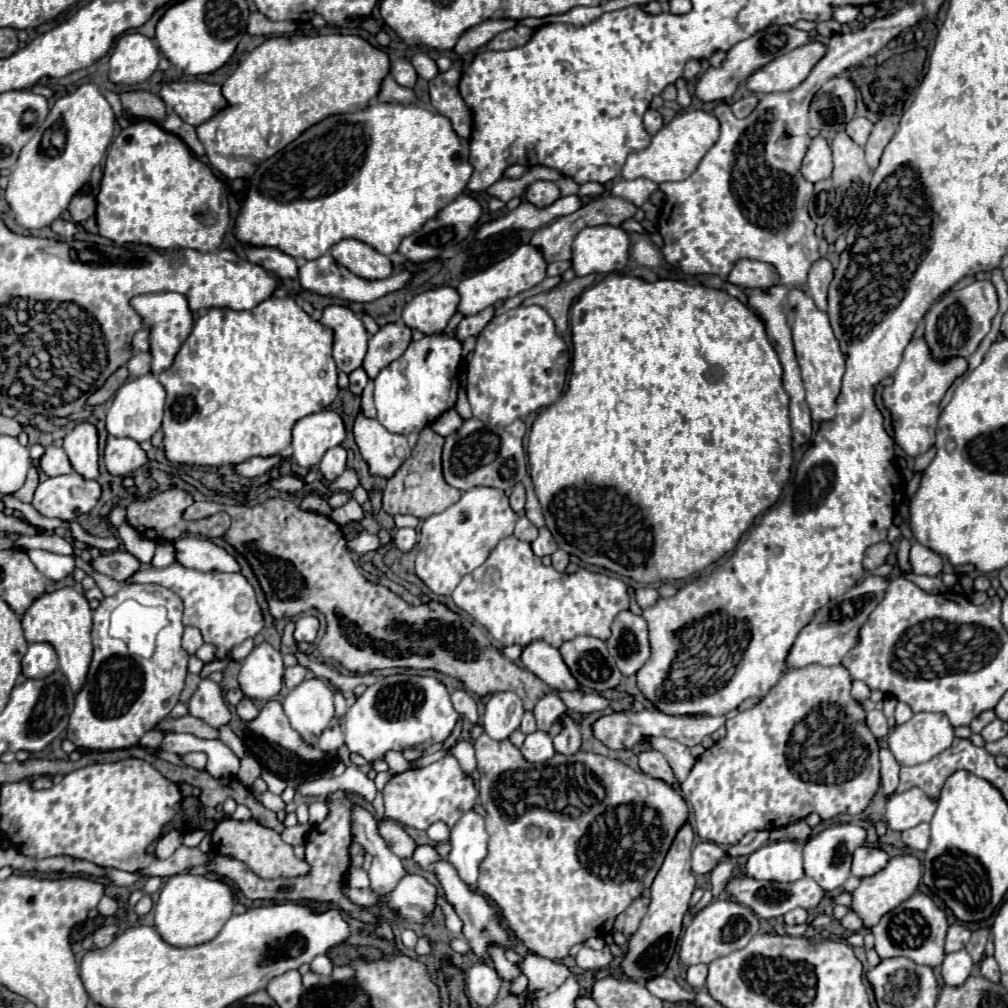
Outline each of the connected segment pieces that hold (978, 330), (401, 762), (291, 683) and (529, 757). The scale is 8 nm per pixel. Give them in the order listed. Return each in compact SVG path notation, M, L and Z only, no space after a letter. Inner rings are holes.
M974 281L972 285L948 291L940 301L936 301L926 313L924 339L930 347L930 355L938 363L946 363L952 357L970 357L980 341L992 327L992 319L998 313L998 295L990 281Z
M386 751L384 761L388 763L388 773L390 775L398 775L398 773L402 773L410 767L410 763L404 759L404 755L400 751Z
M302 665L286 667L286 673L284 673L284 685L286 685L288 689L294 689L296 685L300 685L300 683L306 679L306 673L308 673L308 669L302 667Z
M534 731L534 733L526 735L520 751L522 751L524 759L530 763L544 763L556 753L552 737L546 731Z

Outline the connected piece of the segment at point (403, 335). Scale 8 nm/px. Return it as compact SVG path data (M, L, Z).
M388 323L384 325L372 339L368 341L368 353L364 357L364 371L368 377L376 379L376 375L388 367L394 359L398 359L412 341L412 329L404 323Z

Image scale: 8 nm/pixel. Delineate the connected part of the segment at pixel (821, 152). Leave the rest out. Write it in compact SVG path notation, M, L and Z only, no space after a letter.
M818 135L812 139L806 157L802 161L802 175L806 181L816 183L822 179L828 179L832 173L832 155L830 155L830 145L828 141Z

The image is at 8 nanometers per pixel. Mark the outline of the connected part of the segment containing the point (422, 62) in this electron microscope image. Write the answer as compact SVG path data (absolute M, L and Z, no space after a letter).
M420 53L418 57L412 57L412 61L410 61L412 65L414 65L414 69L416 69L416 73L422 77L422 79L432 79L432 77L436 77L440 71L438 71L438 67L436 67L436 63L434 63L434 59L430 59L428 55L424 55L424 53Z

